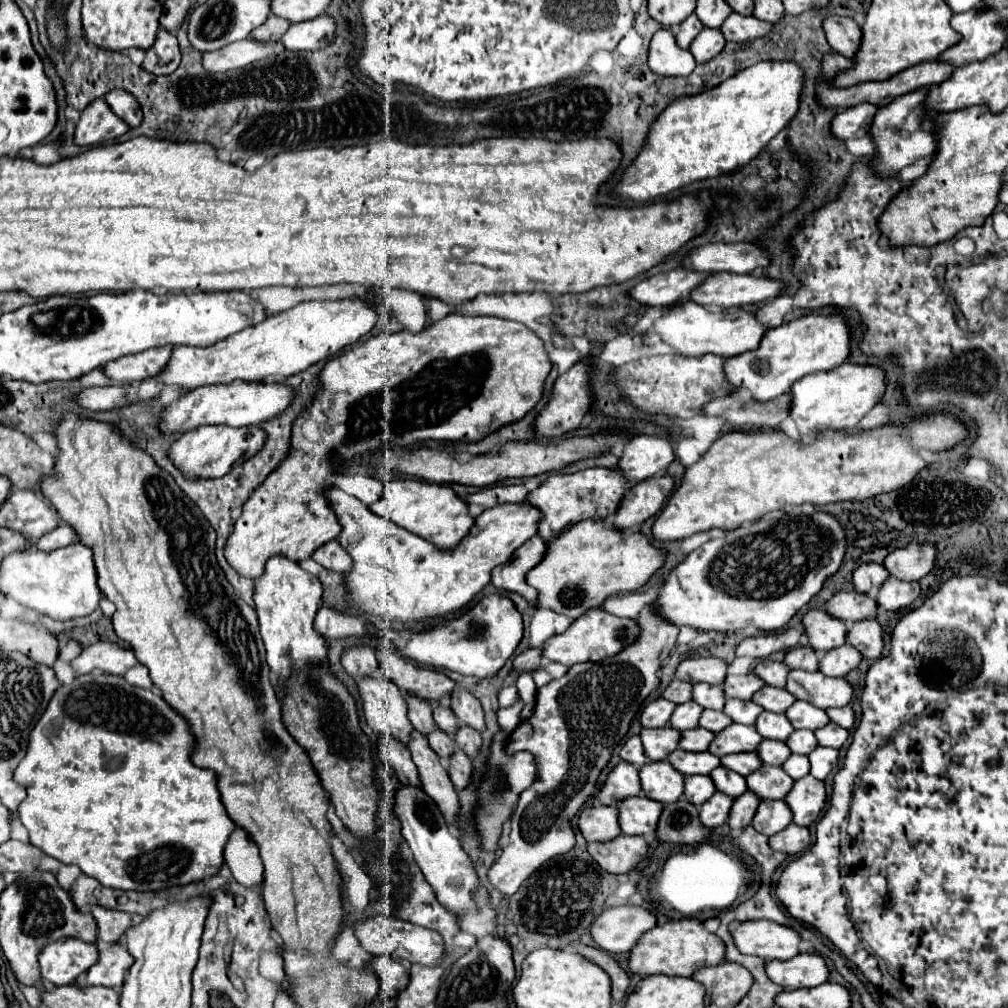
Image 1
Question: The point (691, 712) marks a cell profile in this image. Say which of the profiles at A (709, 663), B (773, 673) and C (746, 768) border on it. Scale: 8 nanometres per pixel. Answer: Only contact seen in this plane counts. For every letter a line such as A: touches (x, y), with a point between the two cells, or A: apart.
A: apart
B: apart
C: apart

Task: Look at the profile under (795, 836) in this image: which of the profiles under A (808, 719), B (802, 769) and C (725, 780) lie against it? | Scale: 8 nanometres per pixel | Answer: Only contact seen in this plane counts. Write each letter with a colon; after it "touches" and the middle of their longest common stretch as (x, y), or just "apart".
A: apart
B: apart
C: apart

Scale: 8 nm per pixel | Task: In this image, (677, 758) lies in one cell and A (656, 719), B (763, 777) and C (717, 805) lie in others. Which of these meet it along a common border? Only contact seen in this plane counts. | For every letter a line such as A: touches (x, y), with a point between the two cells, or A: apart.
A: apart
B: apart
C: apart

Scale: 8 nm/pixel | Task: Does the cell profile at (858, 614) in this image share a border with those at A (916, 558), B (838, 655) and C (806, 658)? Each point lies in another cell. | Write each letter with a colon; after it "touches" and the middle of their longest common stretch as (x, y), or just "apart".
A: apart
B: apart
C: apart

